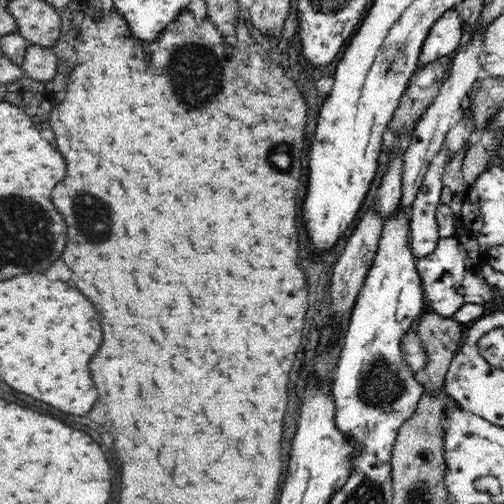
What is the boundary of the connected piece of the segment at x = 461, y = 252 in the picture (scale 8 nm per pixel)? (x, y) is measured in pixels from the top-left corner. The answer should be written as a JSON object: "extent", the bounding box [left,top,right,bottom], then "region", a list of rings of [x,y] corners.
{"extent":[416,236,493,318],"region":[[[456,236],[439,238],[435,250],[425,257],[416,258],[428,308],[444,318],[453,318],[464,304],[484,304],[493,297],[493,285],[480,275],[477,263],[468,256]]]}

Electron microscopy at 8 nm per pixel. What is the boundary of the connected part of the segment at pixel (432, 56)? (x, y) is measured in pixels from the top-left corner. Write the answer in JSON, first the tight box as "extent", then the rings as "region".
{"extent":[419,9,466,65],"region":[[[456,9],[446,11],[430,29],[419,56],[420,65],[451,57],[466,38],[466,30]]]}

